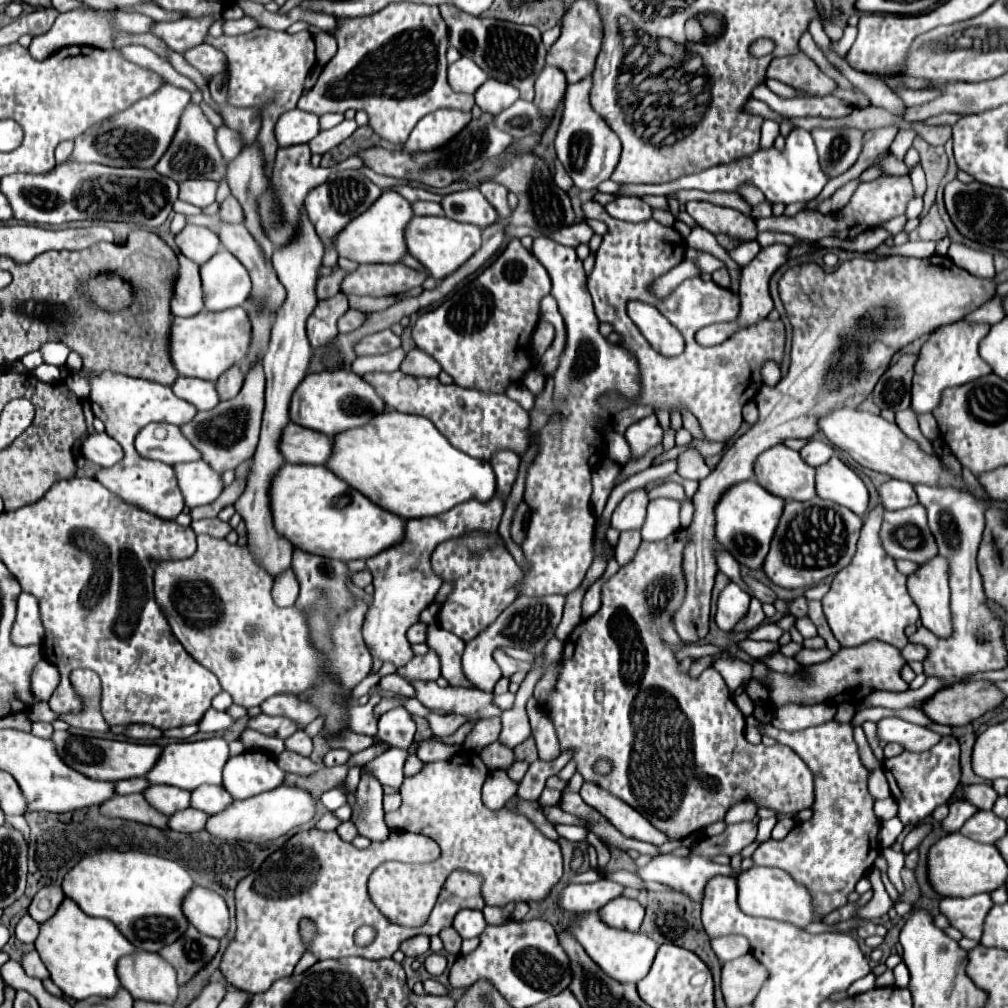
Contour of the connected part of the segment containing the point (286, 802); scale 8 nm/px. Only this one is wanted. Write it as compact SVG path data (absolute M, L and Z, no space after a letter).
M281 785L281 787L275 787L273 791L259 793L255 797L243 799L243 801L233 801L231 809L223 809L223 813L211 815L207 819L207 829L205 831L211 833L213 837L227 839L227 841L265 843L265 841L277 839L277 837L289 833L291 829L311 821L313 815L315 815L315 801L317 799L311 797L303 789Z

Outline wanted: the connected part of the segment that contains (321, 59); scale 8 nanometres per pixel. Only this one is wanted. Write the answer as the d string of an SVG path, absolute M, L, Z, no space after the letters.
M320 33L315 39L316 45L316 62L320 67L333 57L333 53L337 51L337 43L335 38L327 33Z

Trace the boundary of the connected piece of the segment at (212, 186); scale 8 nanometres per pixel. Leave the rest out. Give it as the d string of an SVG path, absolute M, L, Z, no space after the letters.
M189 179L179 185L179 199L193 203L201 209L215 201L215 193L217 193L217 181L209 179Z

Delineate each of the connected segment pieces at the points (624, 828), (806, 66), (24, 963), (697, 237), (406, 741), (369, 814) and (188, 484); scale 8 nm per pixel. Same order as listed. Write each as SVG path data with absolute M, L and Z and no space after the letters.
M585 781L579 793L589 807L597 809L625 837L647 841L653 845L663 845L665 841L669 841L669 837L655 829L641 813L637 813L625 801L619 801L619 797L611 797L611 793L599 789L599 785Z
M805 53L793 55L793 57L775 57L769 65L767 77L779 79L793 89L811 95L811 97L823 97L837 89L837 83L827 77Z
M35 949L23 953L23 957L21 957L19 963L21 963L21 967L25 969L25 973L29 977L37 977L37 979L47 979L49 977L49 971L43 965L43 961L41 961L41 957L39 957L39 953Z
M697 227L697 229L691 231L689 247L691 247L691 249L699 249L699 251L707 251L707 253L723 259L723 261L729 259L729 255L725 253L725 249L719 247L719 243L715 241L715 235L709 233L709 231L705 231L705 229L701 229L701 227Z
M399 707L381 715L377 739L381 739L383 743L389 743L391 747L399 749L409 749L409 745L413 743L413 735L415 735L415 721L407 713L407 709Z
M365 773L357 787L355 799L357 799L357 811L351 815L351 821L357 827L359 835L371 841L385 841L385 837L389 835L389 827L383 821L381 783L373 775Z
M205 461L173 465L173 469L187 507L209 505L221 495L221 475L215 473Z

